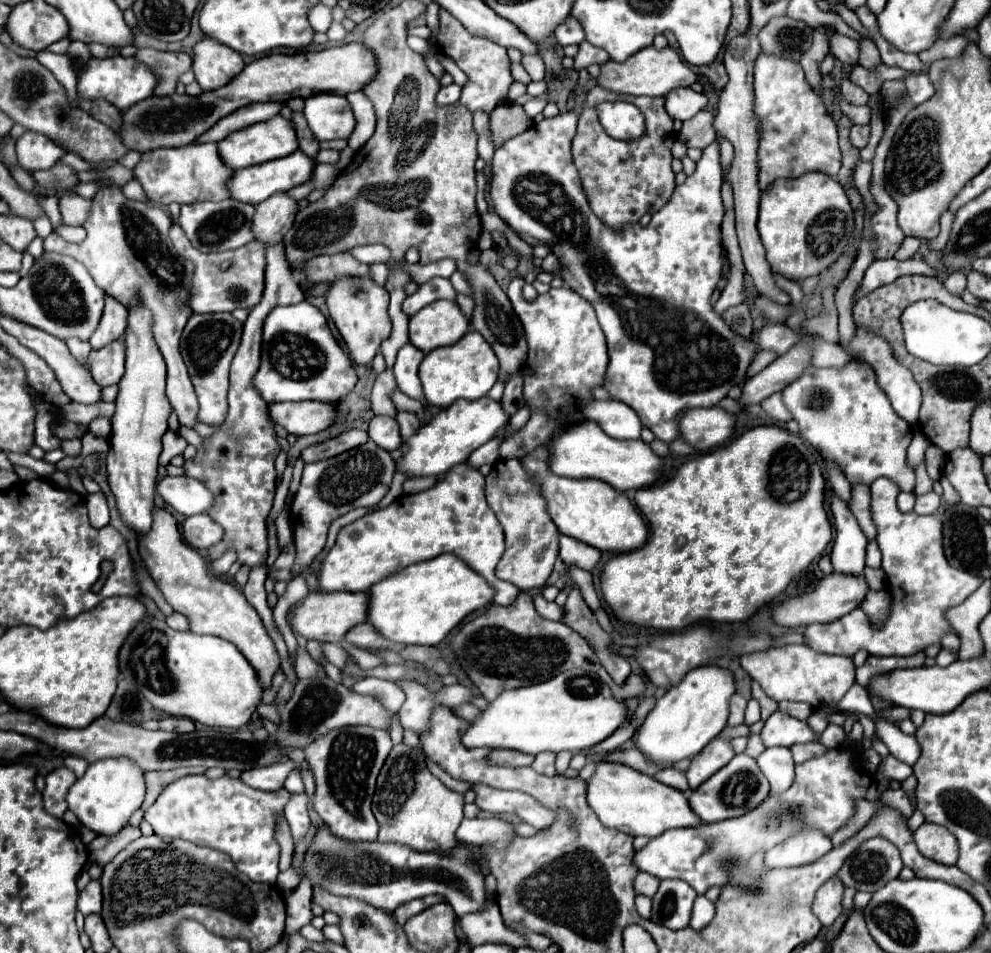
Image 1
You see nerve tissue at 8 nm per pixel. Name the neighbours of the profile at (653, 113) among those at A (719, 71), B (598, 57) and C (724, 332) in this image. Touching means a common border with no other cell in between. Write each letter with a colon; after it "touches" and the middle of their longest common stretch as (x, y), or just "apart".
A: apart
B: apart
C: touches (580, 177)

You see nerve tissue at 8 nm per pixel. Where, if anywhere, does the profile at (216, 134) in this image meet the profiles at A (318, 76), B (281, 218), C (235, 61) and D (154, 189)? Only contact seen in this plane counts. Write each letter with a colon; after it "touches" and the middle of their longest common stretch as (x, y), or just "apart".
A: touches (234, 111)
B: apart
C: apart
D: touches (205, 142)

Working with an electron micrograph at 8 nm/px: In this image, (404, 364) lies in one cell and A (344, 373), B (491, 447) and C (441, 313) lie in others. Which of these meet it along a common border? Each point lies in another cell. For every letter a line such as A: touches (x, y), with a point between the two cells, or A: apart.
A: apart
B: apart
C: touches (416, 347)

